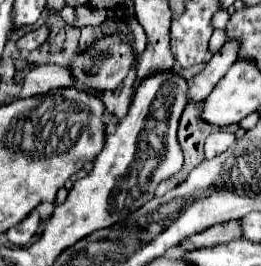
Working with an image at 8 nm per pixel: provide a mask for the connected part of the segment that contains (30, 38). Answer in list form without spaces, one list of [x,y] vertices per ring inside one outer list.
[[[42,25],[40,29],[32,29],[32,31],[24,33],[24,35],[18,39],[18,49],[20,49],[22,53],[28,53],[28,51],[40,47],[40,45],[48,39],[48,35],[50,35],[50,27],[48,27],[48,25]]]

